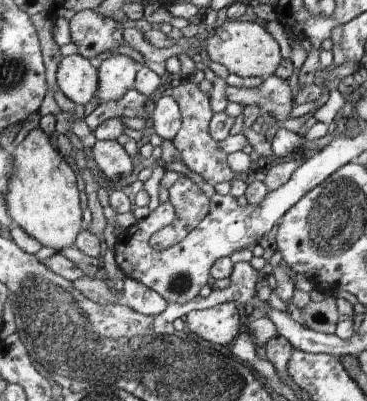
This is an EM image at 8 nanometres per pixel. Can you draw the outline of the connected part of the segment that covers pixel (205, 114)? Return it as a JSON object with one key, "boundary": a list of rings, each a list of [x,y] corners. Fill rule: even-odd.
{"boundary":[[[191,77],[181,86],[176,88],[174,96],[174,106],[179,108],[182,116],[182,126],[172,140],[174,146],[182,156],[182,162],[196,174],[200,174],[202,178],[210,185],[218,183],[230,182],[236,173],[226,164],[226,154],[218,148],[218,141],[212,138],[209,124],[213,117],[213,110],[209,103],[209,95],[203,93],[198,88],[196,82]]]}

